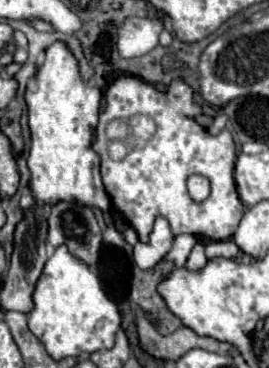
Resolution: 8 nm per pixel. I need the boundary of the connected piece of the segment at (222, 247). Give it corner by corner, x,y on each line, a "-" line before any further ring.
232,239
208,241
206,243
206,257
210,257
210,259
214,259
214,255
222,255
226,259
234,259
238,253
240,253
240,249

